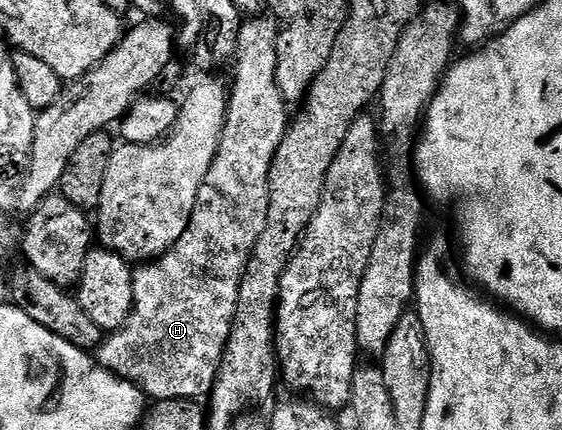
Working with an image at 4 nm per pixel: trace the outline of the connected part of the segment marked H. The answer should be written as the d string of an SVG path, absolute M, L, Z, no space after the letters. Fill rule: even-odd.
M257 16L252 20L242 21L241 31L239 32L239 40L237 41L237 53L233 66L233 86L228 91L229 107L225 113L225 127L223 128L223 136L221 143L217 149L215 160L211 164L211 168L205 177L203 188L199 188L199 196L195 200L195 208L191 220L187 224L187 232L183 232L183 236L179 236L177 243L172 246L167 253L162 254L160 258L150 261L148 264L141 264L133 271L133 311L129 313L129 319L125 325L119 330L114 330L102 341L101 345L95 351L97 363L103 368L107 368L111 373L117 375L118 378L134 382L137 387L143 391L150 399L157 402L166 402L167 400L175 400L176 398L188 398L190 400L201 400L212 394L213 385L217 379L219 372L219 364L221 357L225 351L229 337L231 336L231 328L233 327L233 317L235 316L235 308L239 300L239 288L241 281L245 275L245 269L249 263L249 258L253 254L255 244L259 240L259 236L263 232L263 228L267 224L267 208L269 207L269 177L271 176L271 164L275 160L275 152L279 148L279 144L283 140L286 129L291 121L290 114L285 112L287 103L284 96L279 92L277 87L277 36L279 27L272 17Z

